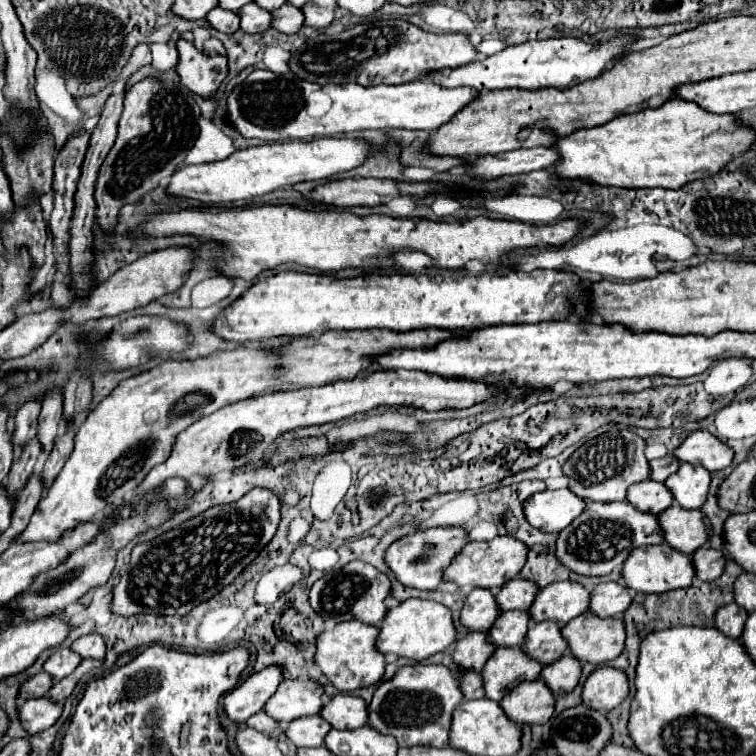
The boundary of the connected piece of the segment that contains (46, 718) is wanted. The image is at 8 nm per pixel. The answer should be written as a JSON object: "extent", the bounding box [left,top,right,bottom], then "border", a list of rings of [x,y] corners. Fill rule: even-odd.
{"extent":[17,697,63,735],"border":[[[47,697],[23,701],[17,705],[17,715],[21,719],[21,725],[29,735],[37,735],[47,727],[51,727],[59,719],[61,711],[63,705],[57,705]]]}

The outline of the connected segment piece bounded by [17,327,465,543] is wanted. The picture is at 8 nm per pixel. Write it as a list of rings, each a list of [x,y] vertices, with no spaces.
[[[435,327],[405,333],[389,329],[325,331],[295,339],[277,351],[237,347],[235,351],[217,351],[195,361],[165,361],[129,377],[91,409],[75,435],[71,457],[47,495],[39,501],[29,527],[17,541],[57,541],[63,531],[73,529],[81,521],[91,521],[127,495],[131,497],[141,479],[169,457],[173,441],[185,427],[229,403],[249,399],[251,395],[263,389],[275,389],[281,383],[313,387],[337,379],[353,379],[361,371],[371,371],[375,359],[393,349],[433,349],[437,343],[461,335],[465,333]]]

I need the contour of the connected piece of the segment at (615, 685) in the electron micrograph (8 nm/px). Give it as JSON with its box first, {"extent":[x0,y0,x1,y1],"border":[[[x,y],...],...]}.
{"extent":[583,667,629,711],"border":[[[597,667],[583,683],[583,703],[595,711],[611,711],[627,697],[629,685],[623,671],[615,667]]]}

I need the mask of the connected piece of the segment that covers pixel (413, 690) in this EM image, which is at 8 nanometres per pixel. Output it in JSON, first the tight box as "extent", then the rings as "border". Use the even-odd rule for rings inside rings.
{"extent":[367,663,463,747],"border":[[[417,663],[403,667],[391,679],[377,685],[373,701],[367,707],[369,723],[383,735],[393,735],[399,747],[445,747],[451,727],[451,713],[463,701],[459,691],[459,679],[443,665]]]}

